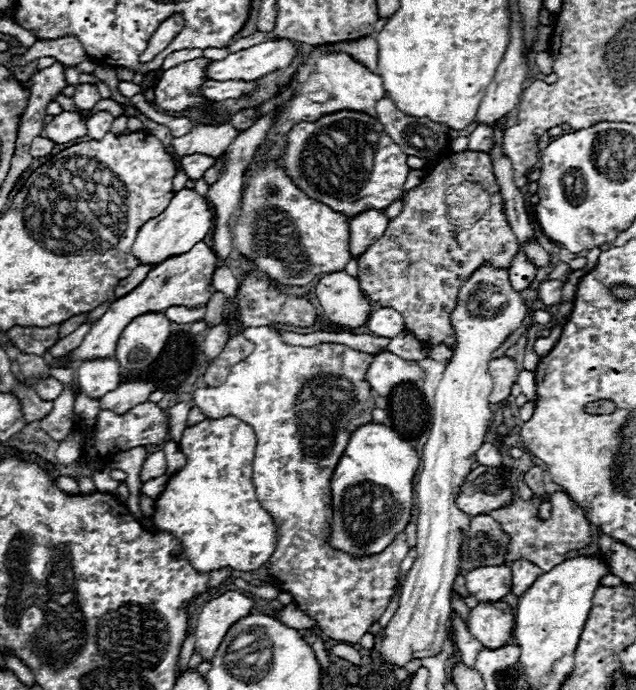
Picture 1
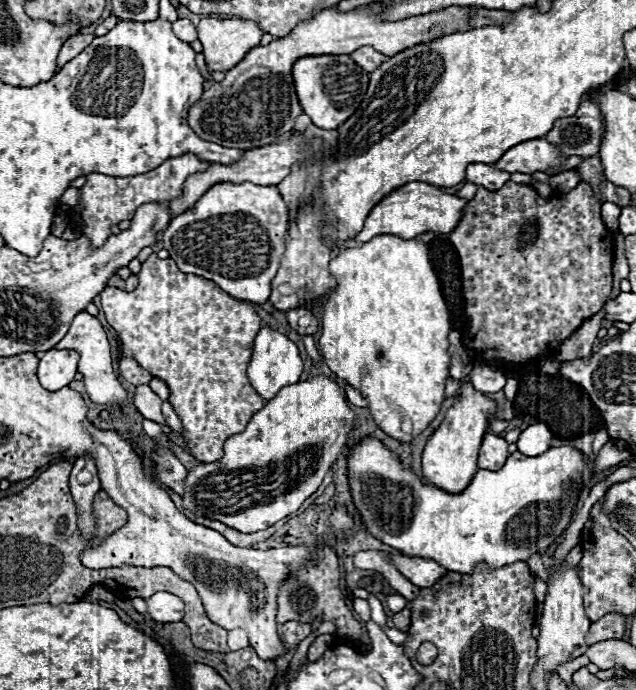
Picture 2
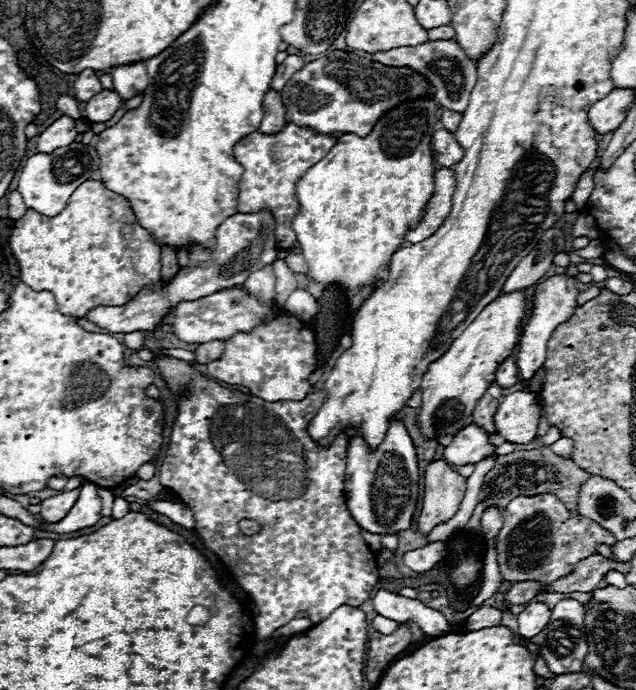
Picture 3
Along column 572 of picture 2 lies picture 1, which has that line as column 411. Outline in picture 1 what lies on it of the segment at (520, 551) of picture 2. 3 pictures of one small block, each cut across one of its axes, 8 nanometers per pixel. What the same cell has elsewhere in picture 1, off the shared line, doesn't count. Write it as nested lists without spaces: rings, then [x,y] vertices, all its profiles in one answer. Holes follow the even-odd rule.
[[[368,422],[358,426],[348,440],[348,446],[332,474],[330,490],[332,490],[332,508],[334,508],[334,520],[332,520],[332,546],[340,548],[344,552],[352,552],[352,556],[362,554],[376,554],[382,552],[398,532],[406,528],[412,516],[412,482],[416,476],[416,470],[420,466],[418,452],[404,442],[390,426]]]

